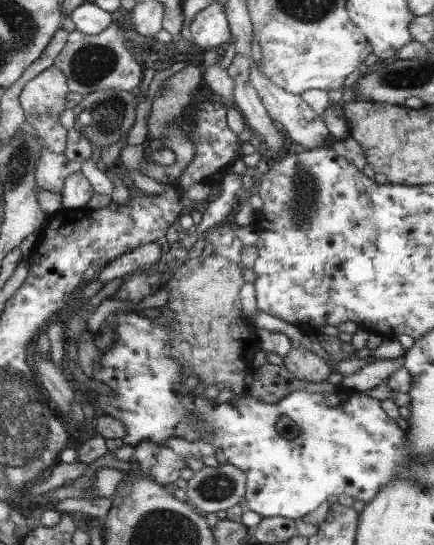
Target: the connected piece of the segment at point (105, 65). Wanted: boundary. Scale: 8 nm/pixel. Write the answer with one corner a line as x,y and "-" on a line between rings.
111,22
101,33
87,35
74,30
68,33
66,44
52,61
52,66
65,76
69,92
82,96
94,91
120,89
131,91
142,80
141,67
123,44
123,29

